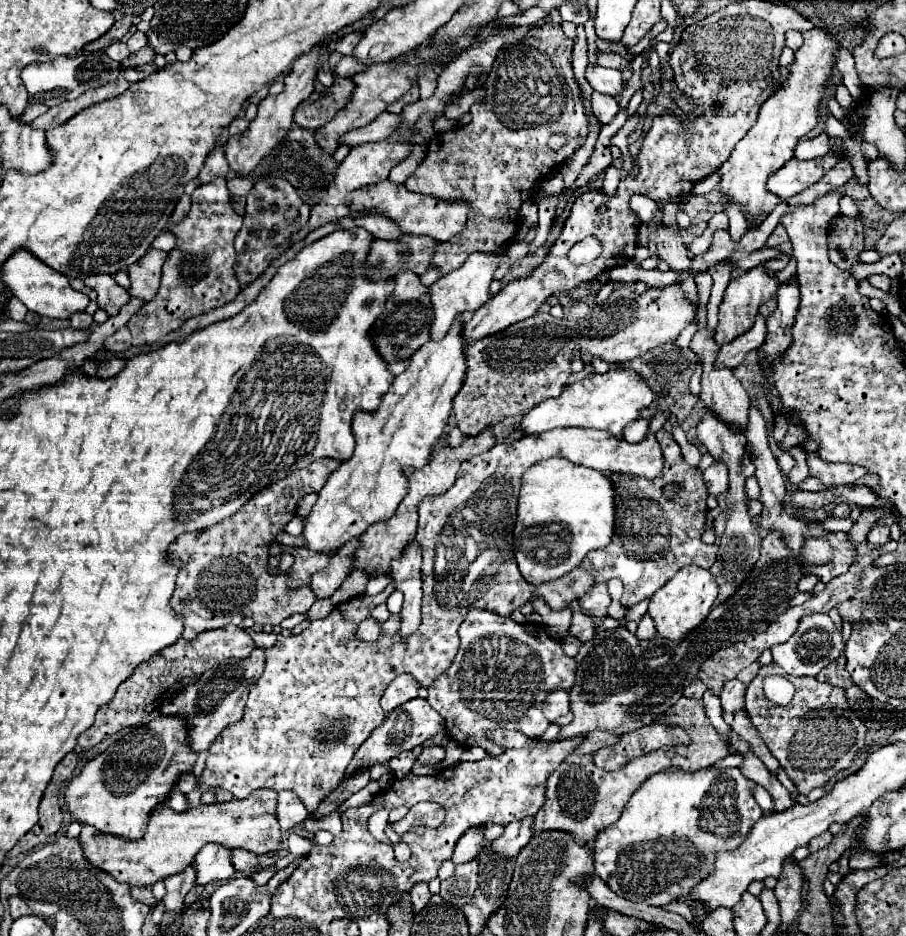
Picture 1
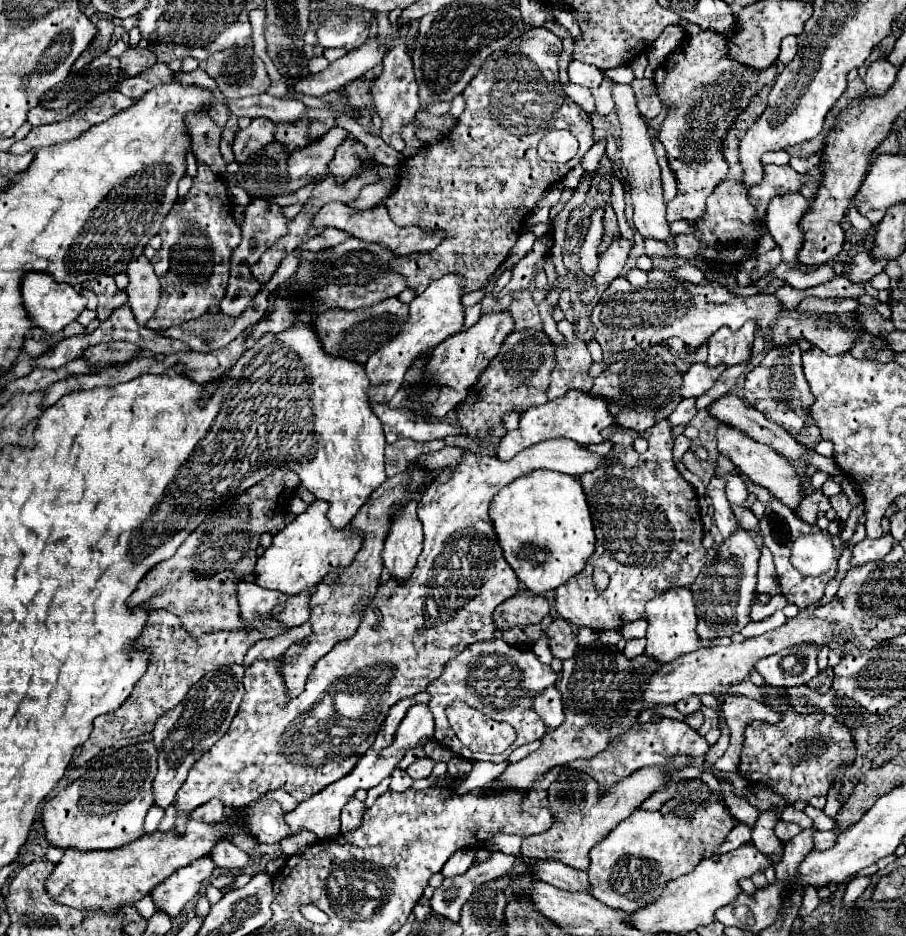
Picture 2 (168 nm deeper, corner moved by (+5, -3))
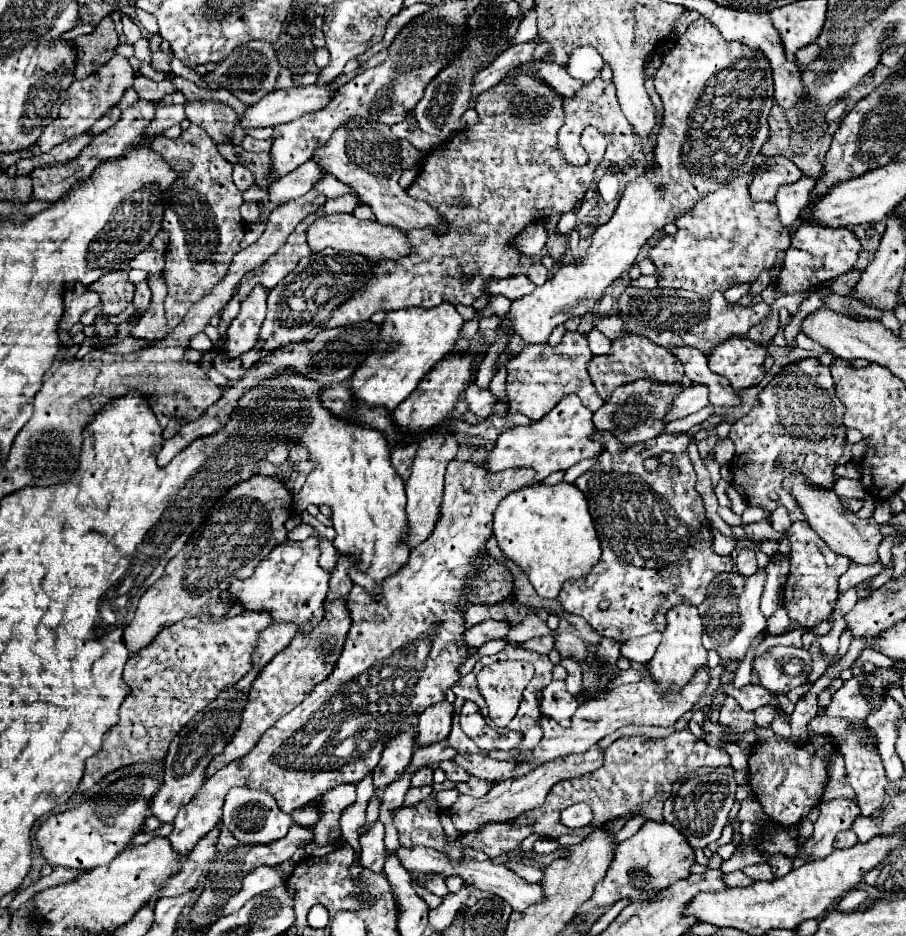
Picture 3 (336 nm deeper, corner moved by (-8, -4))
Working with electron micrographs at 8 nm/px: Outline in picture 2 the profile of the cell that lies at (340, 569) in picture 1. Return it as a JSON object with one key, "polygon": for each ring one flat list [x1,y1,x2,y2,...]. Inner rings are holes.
{"polygon":[[302,590,300,594,290,596,290,600,286,600,286,604,276,606,272,616,280,622,284,622,284,626,292,628,292,626,300,626,302,622,306,622,310,618,310,598,312,598,314,590]]}

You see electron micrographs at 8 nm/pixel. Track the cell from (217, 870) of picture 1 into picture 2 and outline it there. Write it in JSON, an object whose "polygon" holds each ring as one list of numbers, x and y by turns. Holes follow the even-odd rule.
{"polygon":[[204,856,200,860,194,860,192,864,176,870,162,886,156,886,152,890,156,908,166,910,172,918,182,912,182,908,198,896,198,890,202,882,206,882,218,866,210,856]]}

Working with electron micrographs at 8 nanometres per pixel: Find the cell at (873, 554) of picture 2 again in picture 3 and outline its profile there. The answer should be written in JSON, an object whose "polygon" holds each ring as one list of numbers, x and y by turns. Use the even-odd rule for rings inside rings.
{"polygon":[[851,563,851,567,839,577,837,589,839,589,839,593,845,593,845,591,853,589,857,583,861,583,863,579,869,579,869,577,877,575,879,571,881,571,881,563,873,563,873,567,863,567,863,565]]}

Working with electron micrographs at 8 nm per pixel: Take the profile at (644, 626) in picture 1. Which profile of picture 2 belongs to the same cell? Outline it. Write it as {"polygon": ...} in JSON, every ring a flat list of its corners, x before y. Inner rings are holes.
{"polygon":[[632,638,632,640,628,640,628,644,626,644,626,648,624,648,624,654,626,654,628,658,634,658,634,656,642,654,644,648,646,648,646,640,644,640,644,638]]}

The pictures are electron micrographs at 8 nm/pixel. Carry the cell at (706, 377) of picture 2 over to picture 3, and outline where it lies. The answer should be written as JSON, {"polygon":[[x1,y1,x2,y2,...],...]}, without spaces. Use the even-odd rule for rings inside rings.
{"polygon":[[691,385,689,389,681,391,677,395,677,399,671,403,667,415,663,417,663,423,671,423,675,419,687,417,691,413,697,413,699,409,707,407,707,387,699,387,699,385]]}

